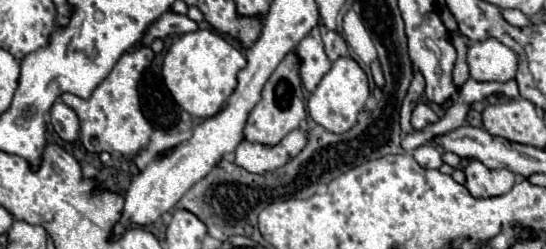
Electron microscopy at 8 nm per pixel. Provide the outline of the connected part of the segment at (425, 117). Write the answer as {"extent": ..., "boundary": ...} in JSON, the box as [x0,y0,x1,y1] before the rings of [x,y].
{"extent":[412,102,438,130],"boundary":[[[420,102],[414,108],[414,112],[412,112],[412,126],[414,126],[414,130],[422,130],[428,124],[434,124],[434,122],[438,122],[438,116],[434,114],[434,110],[430,106],[426,106],[426,104]]]}

